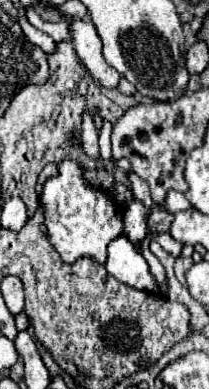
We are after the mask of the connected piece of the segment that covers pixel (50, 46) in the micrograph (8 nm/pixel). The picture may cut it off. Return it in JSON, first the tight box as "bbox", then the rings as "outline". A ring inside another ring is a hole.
{"bbox":[18,16,56,54],"outline":[[[18,16],[18,24],[20,24],[20,28],[22,28],[22,32],[26,34],[26,38],[32,42],[32,44],[36,44],[36,46],[40,46],[46,54],[52,54],[52,52],[56,52],[56,42],[48,36],[48,34],[44,34],[44,32],[40,32],[40,30],[36,30],[26,18],[24,20],[20,20],[20,16]]]}

